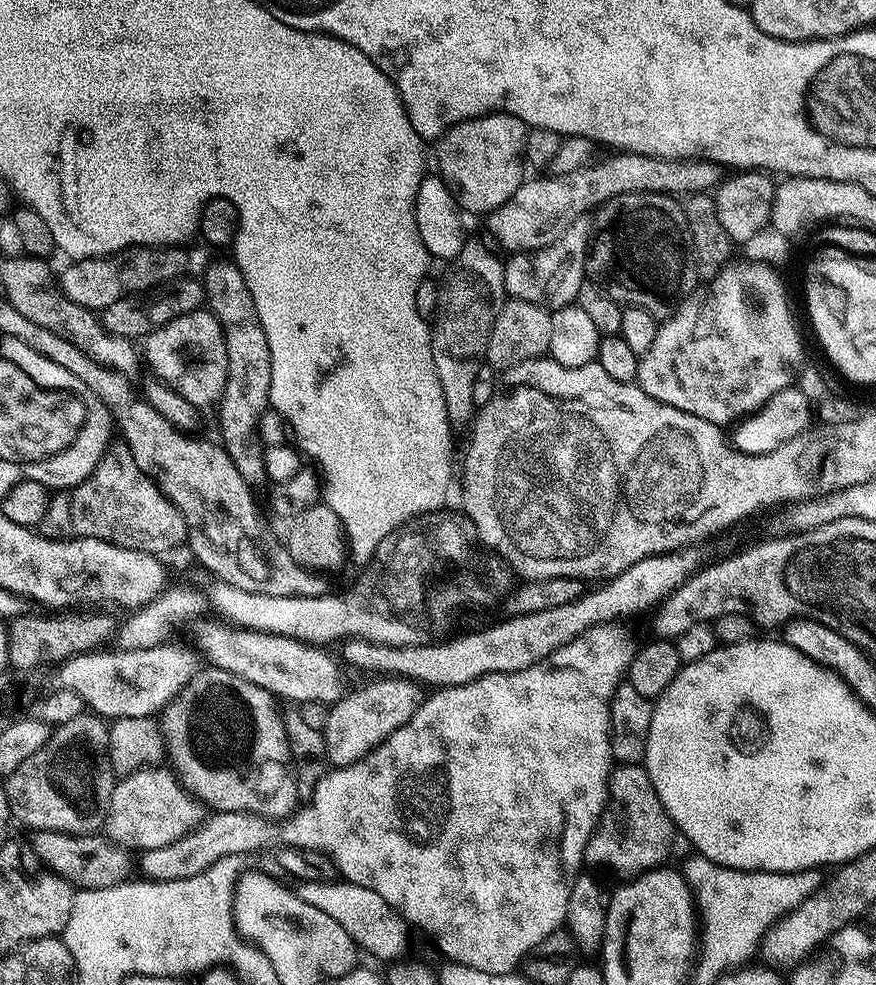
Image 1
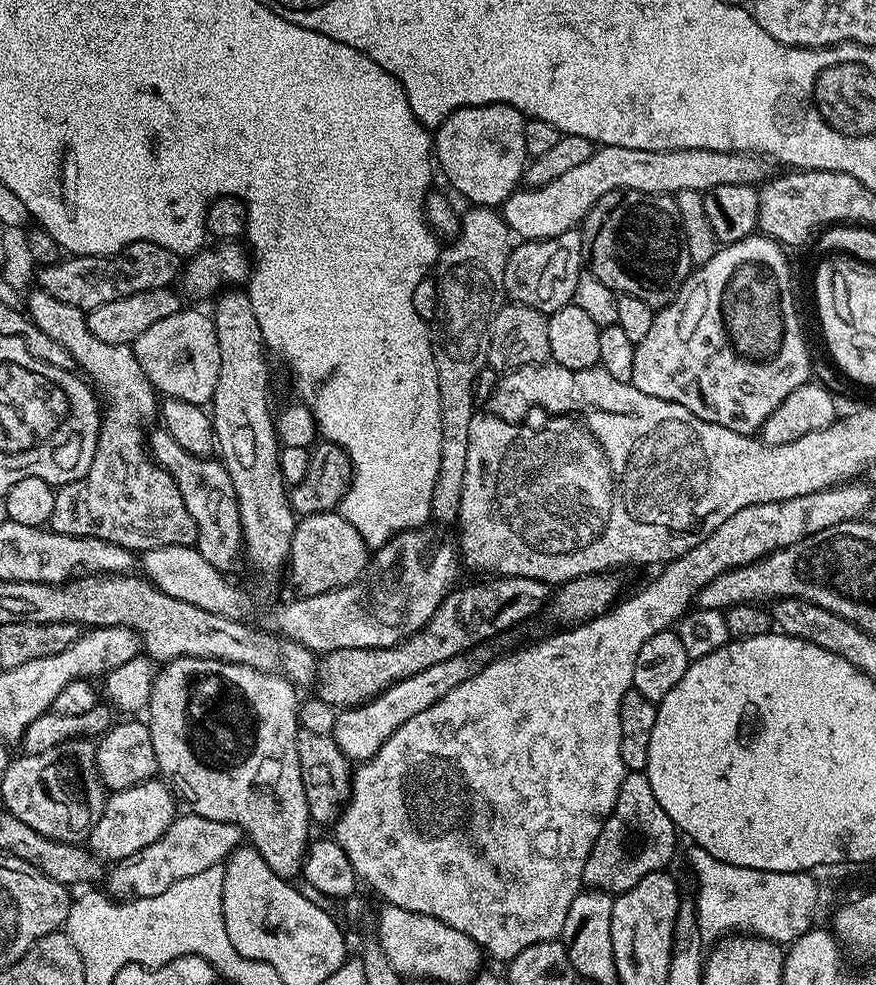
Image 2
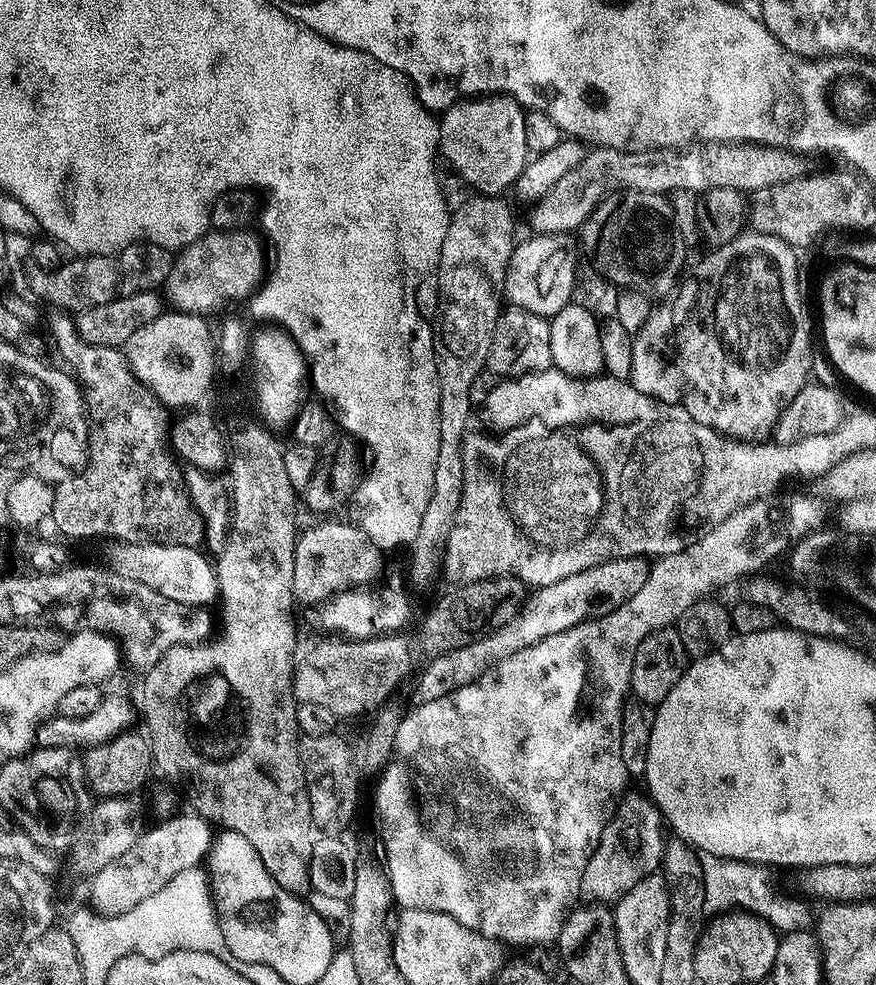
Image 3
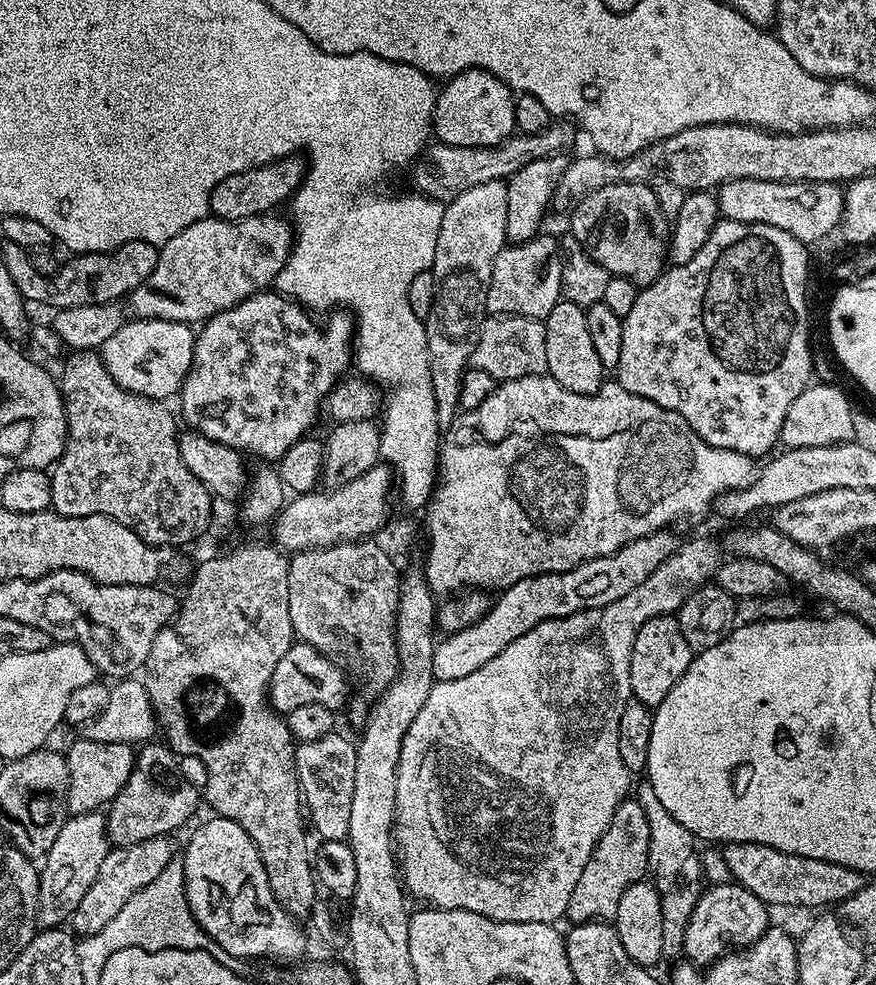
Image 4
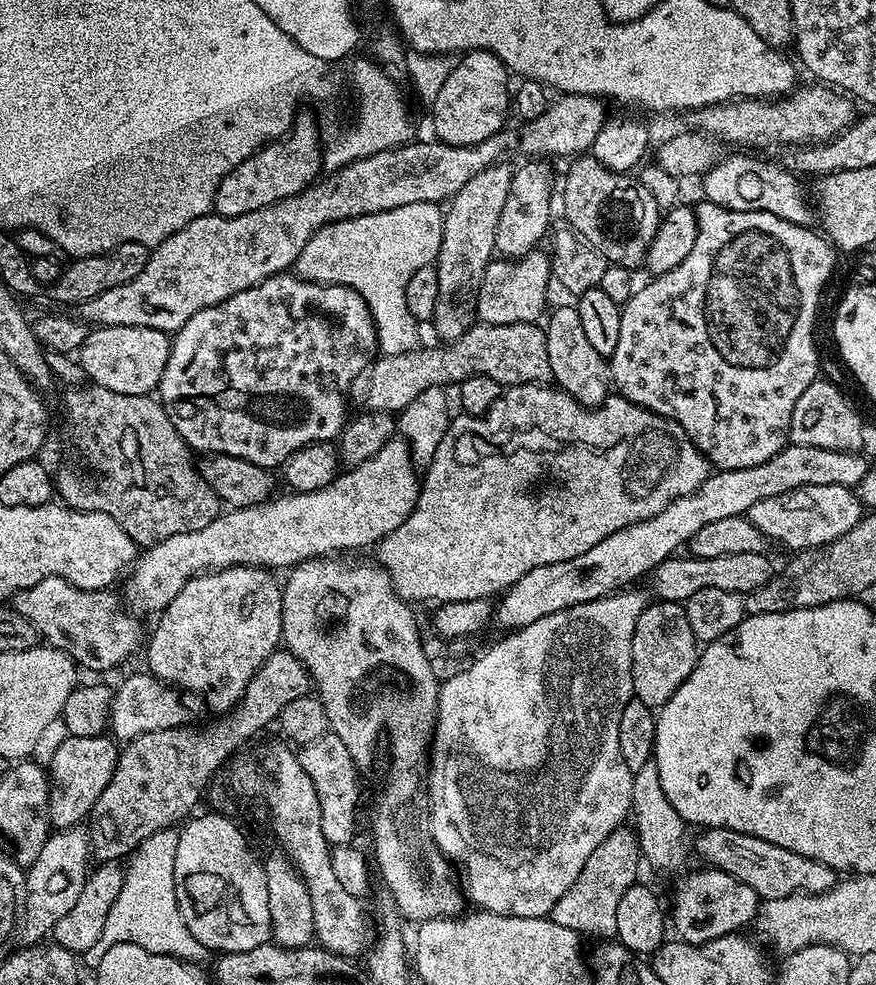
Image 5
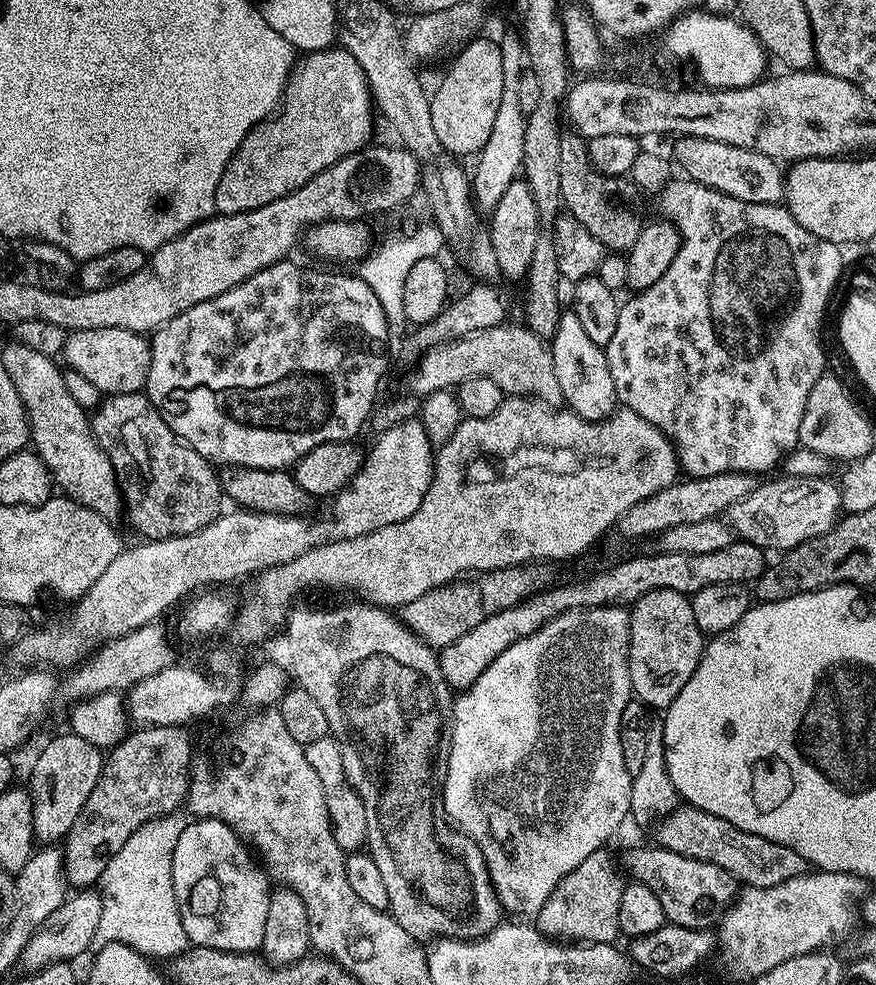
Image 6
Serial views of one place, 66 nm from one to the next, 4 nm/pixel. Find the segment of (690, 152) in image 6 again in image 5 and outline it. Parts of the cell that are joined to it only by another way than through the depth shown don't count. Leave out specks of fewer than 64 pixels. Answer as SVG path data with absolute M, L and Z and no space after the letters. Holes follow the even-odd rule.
M742 154L746 156L728 156L717 159L716 163L703 173L704 196L703 199L710 204L717 204L730 210L742 210L743 212L765 212L766 214L778 214L778 218L786 218L788 222L795 224L811 225L814 220L814 208L804 197L804 188L799 184L797 173L789 172L779 163L771 164L768 160L759 160L756 154Z

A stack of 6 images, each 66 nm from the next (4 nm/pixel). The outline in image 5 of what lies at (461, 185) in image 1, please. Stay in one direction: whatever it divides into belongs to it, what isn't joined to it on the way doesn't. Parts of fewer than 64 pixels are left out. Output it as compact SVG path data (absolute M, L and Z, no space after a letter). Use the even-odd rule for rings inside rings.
M473 50L457 60L460 61L449 67L438 94L430 101L432 124L443 143L471 148L505 131L504 115L510 112L510 73L493 52Z

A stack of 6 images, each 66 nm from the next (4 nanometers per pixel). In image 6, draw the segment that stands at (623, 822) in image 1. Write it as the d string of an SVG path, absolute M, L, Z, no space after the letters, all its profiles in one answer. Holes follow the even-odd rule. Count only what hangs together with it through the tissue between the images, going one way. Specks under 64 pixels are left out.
M608 850L590 854L582 866L574 866L562 882L554 888L554 894L546 898L546 906L534 917L535 927L545 936L559 938L564 942L591 942L610 944L621 935L618 926L618 906L622 902L622 890L626 883L620 877L621 869L612 861ZM620 871L620 872L619 872Z

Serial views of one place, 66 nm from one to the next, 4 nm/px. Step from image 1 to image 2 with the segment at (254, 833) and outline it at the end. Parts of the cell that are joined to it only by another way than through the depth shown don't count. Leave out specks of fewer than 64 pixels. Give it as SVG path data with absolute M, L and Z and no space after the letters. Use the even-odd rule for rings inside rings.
M195 814L187 815L177 815L159 840L152 840L142 846L140 852L130 854L111 865L112 873L108 876L107 891L113 897L135 898L162 894L182 878L217 867L225 859L226 853L241 843L242 833L234 825L214 822Z

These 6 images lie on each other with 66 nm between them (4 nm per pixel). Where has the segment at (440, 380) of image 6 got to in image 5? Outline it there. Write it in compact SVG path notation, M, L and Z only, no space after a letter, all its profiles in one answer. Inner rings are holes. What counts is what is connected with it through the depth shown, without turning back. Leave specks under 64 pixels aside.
M473 323L468 332L458 340L445 343L444 348L417 347L411 352L396 352L393 356L381 355L371 366L365 368L350 389L350 400L357 409L365 412L384 411L399 414L406 405L414 400L422 390L427 388L444 388L452 384L459 385L461 380L486 374L486 378L494 378L501 386L514 384L547 385L552 380L550 370L550 354L546 354L546 338L544 328L539 323L530 324L482 324Z

